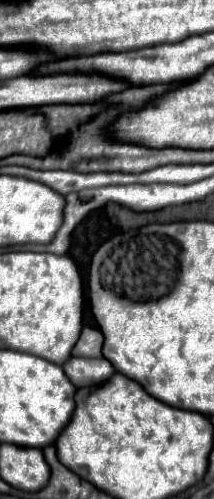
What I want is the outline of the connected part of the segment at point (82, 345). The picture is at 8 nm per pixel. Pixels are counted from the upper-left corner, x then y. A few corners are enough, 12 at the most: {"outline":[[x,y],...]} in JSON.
{"outline":[[84,327],[72,357],[102,357],[104,337]]}

